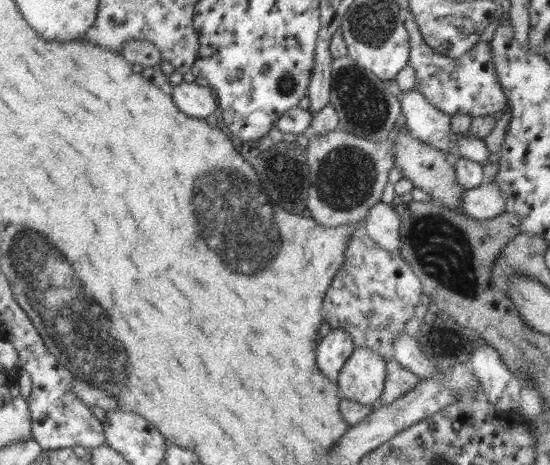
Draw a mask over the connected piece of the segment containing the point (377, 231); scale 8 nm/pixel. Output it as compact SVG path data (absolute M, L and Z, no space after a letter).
M379 201L370 208L364 218L363 230L381 248L393 254L400 254L400 218L397 211L389 203Z

